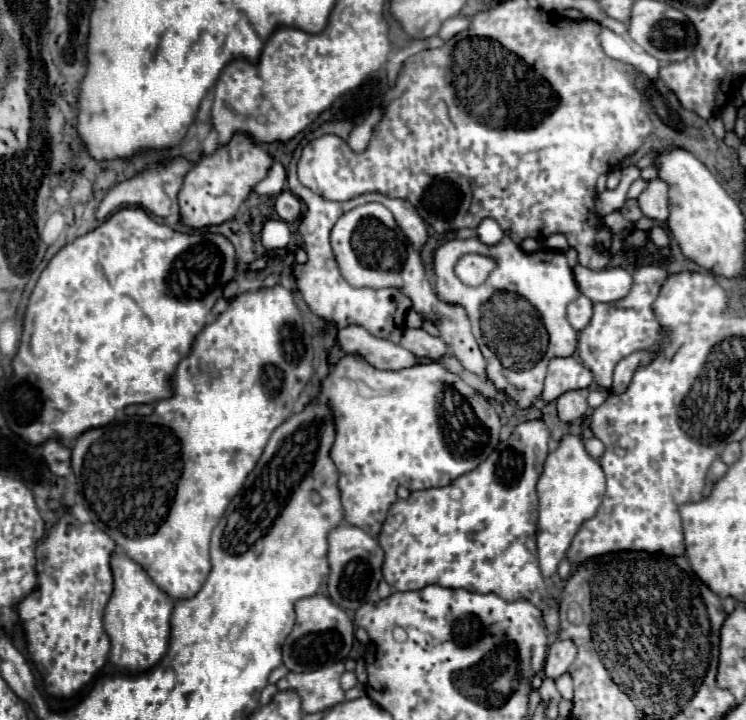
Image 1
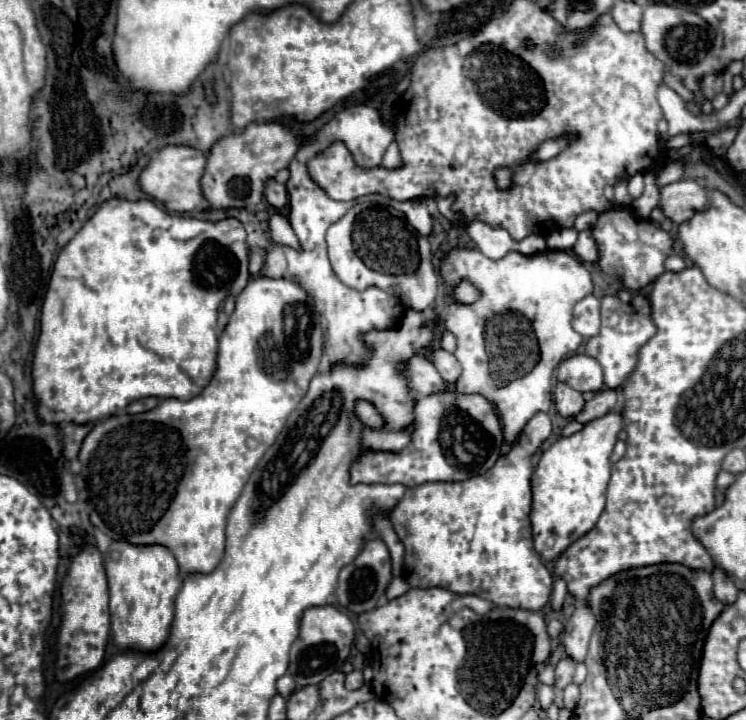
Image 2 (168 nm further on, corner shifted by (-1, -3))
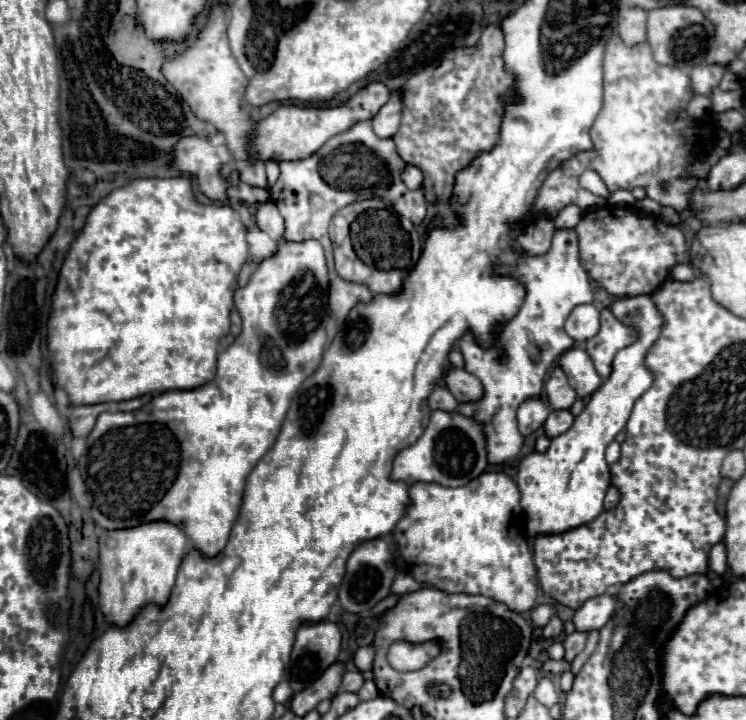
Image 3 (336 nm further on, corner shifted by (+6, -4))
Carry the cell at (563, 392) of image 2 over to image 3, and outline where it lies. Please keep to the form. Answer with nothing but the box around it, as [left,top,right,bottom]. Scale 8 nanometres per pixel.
[546,368,576,410]

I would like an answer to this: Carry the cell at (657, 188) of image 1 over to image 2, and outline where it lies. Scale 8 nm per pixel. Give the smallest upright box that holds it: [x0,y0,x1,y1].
[659,179,707,225]

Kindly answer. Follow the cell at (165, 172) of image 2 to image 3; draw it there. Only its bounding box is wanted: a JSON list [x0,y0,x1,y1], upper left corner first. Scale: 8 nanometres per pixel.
[176,136,234,202]

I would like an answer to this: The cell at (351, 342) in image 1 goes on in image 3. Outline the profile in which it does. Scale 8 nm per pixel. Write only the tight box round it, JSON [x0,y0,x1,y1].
[428,386,458,412]

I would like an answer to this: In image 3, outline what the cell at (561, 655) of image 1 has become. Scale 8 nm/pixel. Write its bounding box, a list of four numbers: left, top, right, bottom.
[574,594,618,632]

